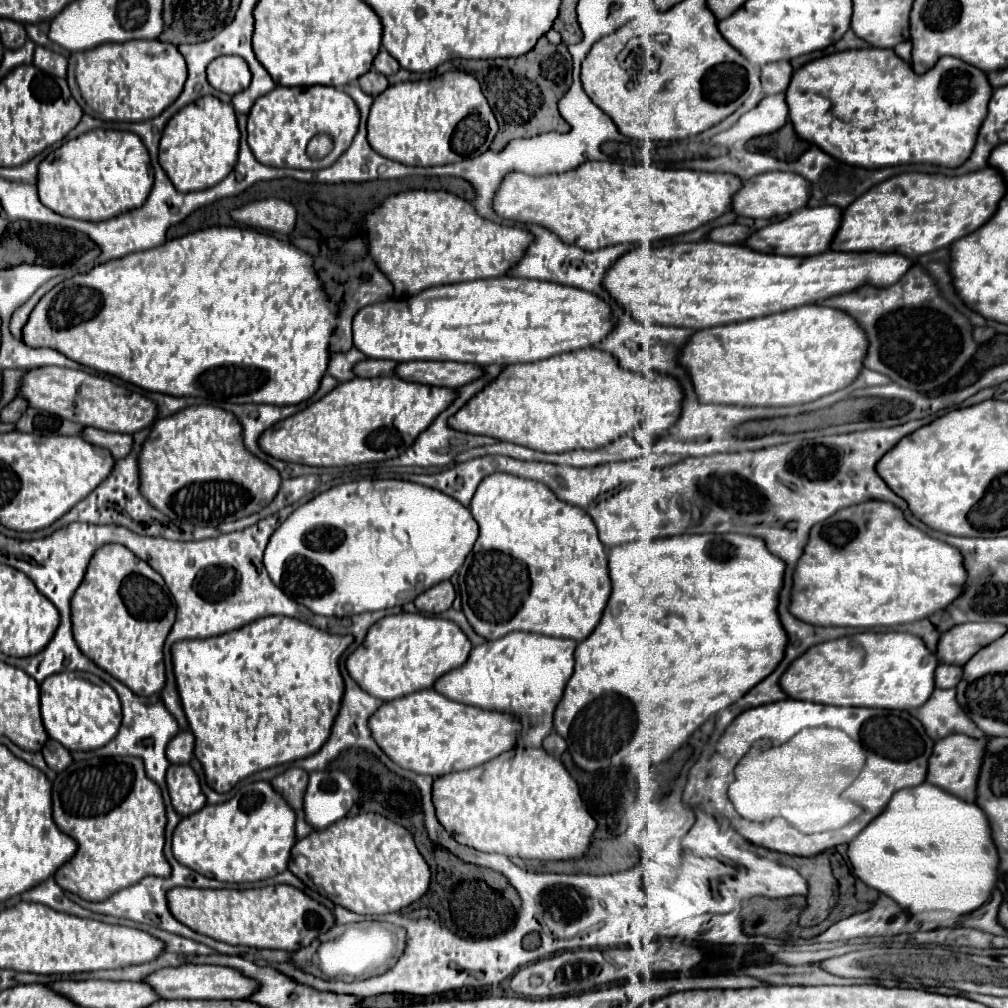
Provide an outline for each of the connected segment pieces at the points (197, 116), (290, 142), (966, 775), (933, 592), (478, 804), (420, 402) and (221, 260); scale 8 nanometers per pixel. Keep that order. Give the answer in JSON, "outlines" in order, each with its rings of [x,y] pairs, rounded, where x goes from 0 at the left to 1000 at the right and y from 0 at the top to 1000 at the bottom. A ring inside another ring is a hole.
{"outlines":[[[[202,95],[181,107],[165,123],[159,139],[159,165],[175,183],[179,190],[204,188],[214,185],[218,179],[230,171],[236,159],[238,129],[234,123],[234,113],[230,103],[216,99],[214,95]]],[[[274,85],[270,91],[254,99],[246,115],[246,143],[260,163],[274,167],[296,167],[296,169],[319,169],[331,163],[349,143],[357,123],[357,109],[351,99],[329,85]],[[313,133],[327,133],[331,149],[319,159],[308,159],[304,143]]],[[[942,728],[935,734],[931,734],[927,738],[927,746],[923,750],[923,758],[921,758],[921,770],[919,776],[937,782],[938,786],[944,786],[948,790],[952,790],[954,794],[968,794],[968,782],[970,782],[970,772],[972,772],[972,758],[974,758],[974,750],[978,746],[978,738],[980,738],[982,730],[976,732],[964,732],[958,728]]],[[[863,496],[806,524],[788,567],[784,607],[808,621],[891,621],[944,599],[958,573],[952,546],[901,520],[891,502]]],[[[510,742],[468,764],[431,774],[431,802],[448,831],[476,845],[532,853],[571,853],[587,837],[591,813],[581,804],[573,776],[540,742]]],[[[395,373],[351,375],[347,379],[335,381],[327,391],[304,403],[294,413],[266,425],[266,429],[258,433],[258,444],[276,456],[308,460],[308,462],[347,462],[347,460],[387,456],[401,450],[413,438],[413,435],[431,419],[431,415],[450,399],[450,395],[452,387],[448,385],[413,381],[397,377]]],[[[210,224],[204,228],[196,228],[185,232],[181,236],[173,236],[159,246],[133,250],[123,256],[99,262],[85,272],[75,272],[58,284],[54,284],[32,308],[26,323],[24,323],[24,339],[28,343],[46,343],[62,349],[63,353],[93,365],[97,369],[113,371],[123,379],[131,379],[149,389],[161,389],[169,393],[196,393],[206,395],[212,399],[234,399],[234,401],[298,401],[310,395],[315,385],[317,377],[325,367],[327,357],[327,337],[331,333],[333,315],[337,308],[325,298],[321,290],[319,278],[313,274],[312,258],[306,250],[294,246],[286,238],[276,238],[272,234],[254,230],[252,226],[236,226],[236,224]]]]}

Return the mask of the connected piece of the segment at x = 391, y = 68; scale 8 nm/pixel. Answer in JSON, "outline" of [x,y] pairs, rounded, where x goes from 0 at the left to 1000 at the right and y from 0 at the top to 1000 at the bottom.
{"outline":[[[377,48],[375,56],[373,56],[373,60],[371,60],[371,67],[373,67],[375,71],[379,71],[381,75],[387,75],[387,73],[393,73],[393,71],[397,69],[397,63],[395,63],[381,48]]]}

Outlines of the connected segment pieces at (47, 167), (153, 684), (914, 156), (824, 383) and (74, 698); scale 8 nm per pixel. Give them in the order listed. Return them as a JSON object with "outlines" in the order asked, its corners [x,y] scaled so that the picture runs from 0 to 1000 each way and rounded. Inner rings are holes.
{"outlines":[[[[89,129],[79,137],[67,139],[58,149],[48,153],[40,161],[38,169],[40,200],[44,200],[50,208],[54,208],[60,214],[69,214],[77,218],[107,218],[121,210],[139,206],[149,194],[151,185],[153,185],[153,167],[149,163],[149,153],[143,141],[139,139],[139,135],[119,129]]],[[[105,540],[91,552],[83,573],[85,575],[79,579],[71,593],[71,625],[77,643],[101,665],[125,679],[133,688],[159,688],[165,679],[163,637],[175,615],[175,599],[163,581],[161,571],[147,558],[131,550],[125,542]]],[[[853,48],[829,52],[796,65],[786,75],[780,101],[792,135],[839,163],[853,167],[889,163],[931,163],[948,167],[964,153],[984,91],[986,87],[980,83],[978,73],[950,58],[937,56],[925,69],[913,75],[883,48]]],[[[804,302],[734,321],[692,327],[690,333],[687,333],[687,337],[683,337],[679,343],[675,359],[683,365],[694,399],[734,403],[788,403],[841,385],[857,365],[859,349],[861,333],[843,312],[823,304]]],[[[60,667],[40,679],[40,704],[46,726],[69,746],[101,742],[115,730],[121,718],[121,700],[115,685],[89,667]]]]}

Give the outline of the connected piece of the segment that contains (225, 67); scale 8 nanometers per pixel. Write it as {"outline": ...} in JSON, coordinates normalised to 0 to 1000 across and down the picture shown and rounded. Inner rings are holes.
{"outline":[[[216,56],[206,63],[206,81],[226,95],[232,95],[246,87],[248,69],[238,56]]]}

